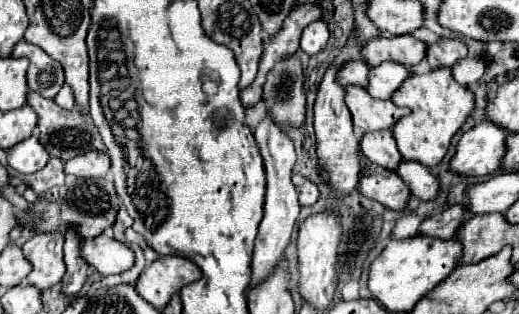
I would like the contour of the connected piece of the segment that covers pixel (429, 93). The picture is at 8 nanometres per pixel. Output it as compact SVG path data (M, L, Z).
M449 67L431 69L425 75L411 73L409 79L405 79L405 83L391 95L391 101L411 109L411 113L401 117L391 129L401 157L407 161L419 161L425 167L435 167L441 163L449 149L451 137L459 131L475 105L473 93L453 79Z

